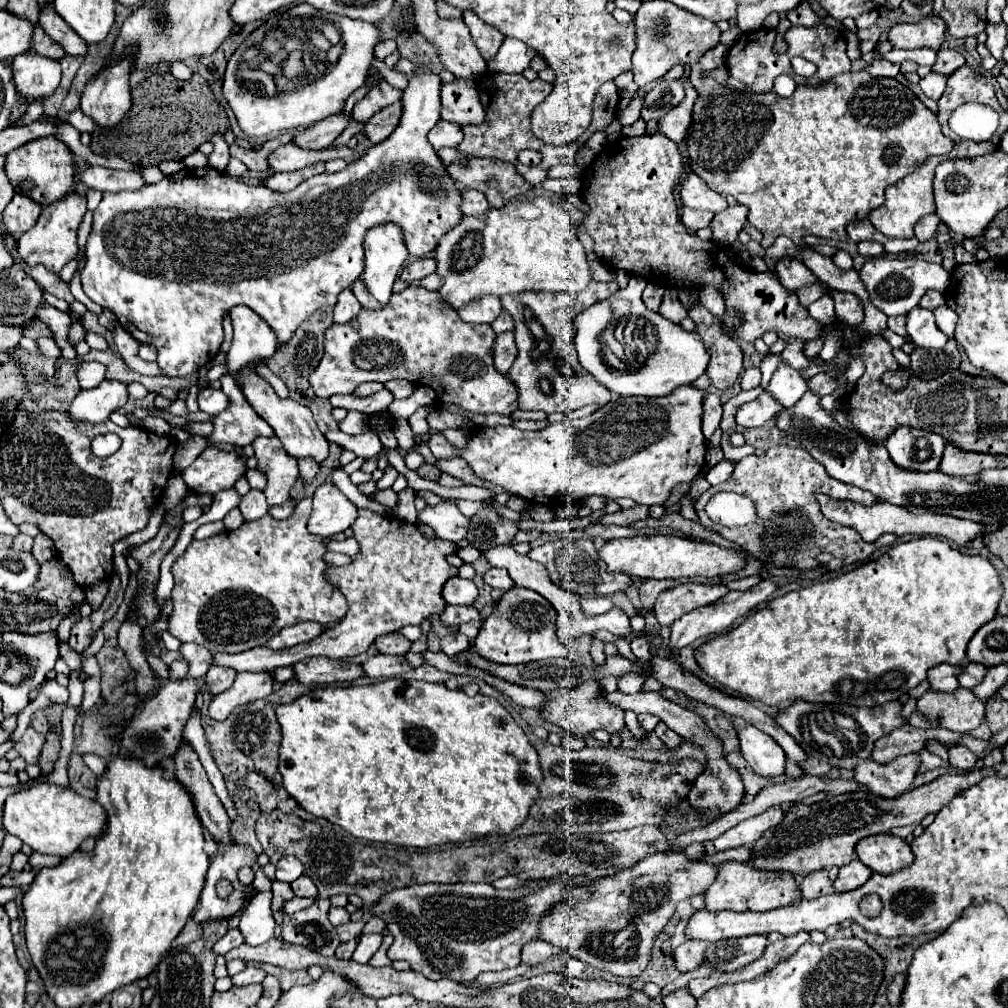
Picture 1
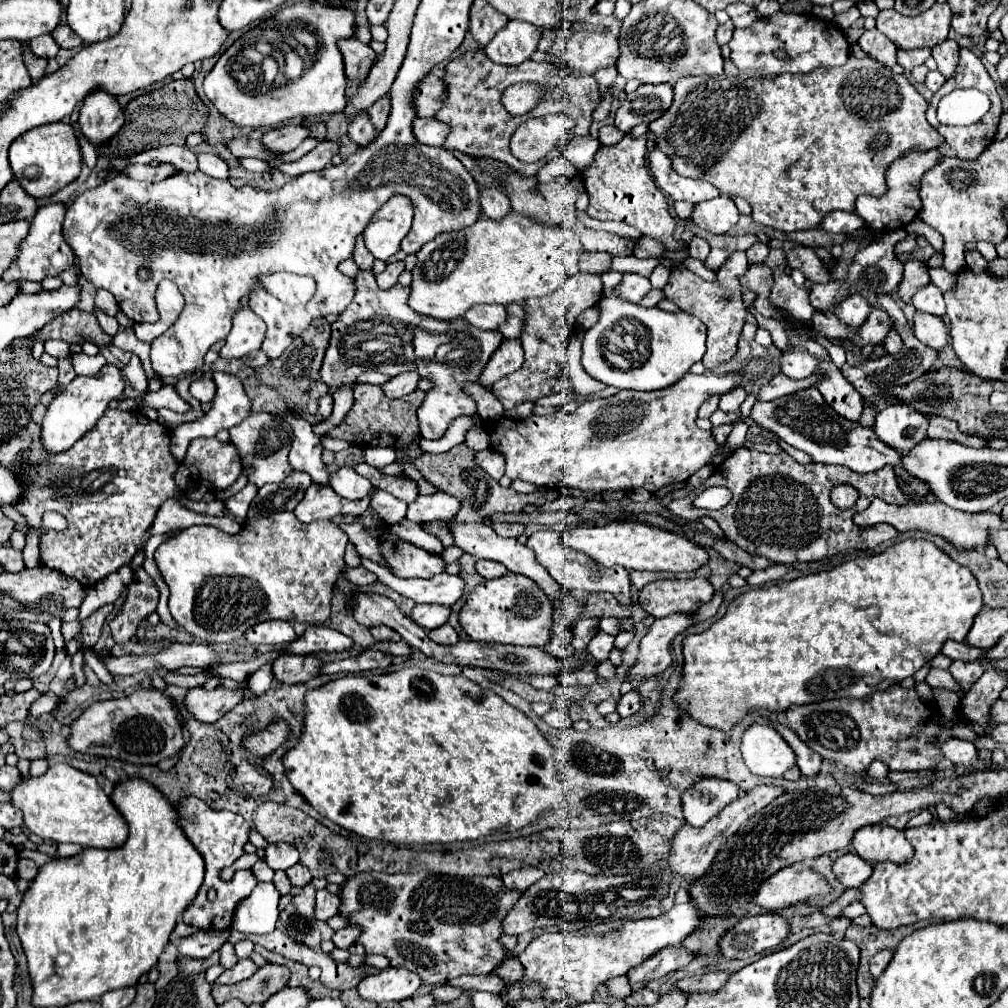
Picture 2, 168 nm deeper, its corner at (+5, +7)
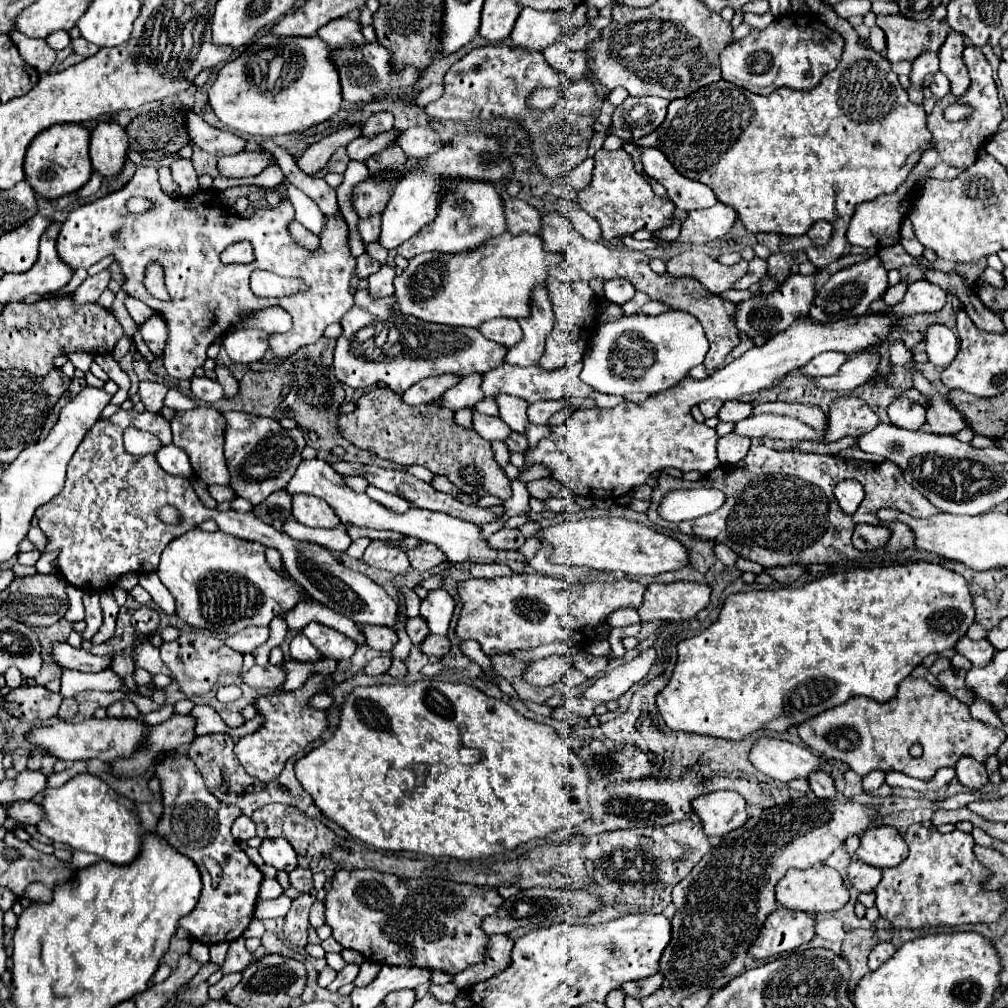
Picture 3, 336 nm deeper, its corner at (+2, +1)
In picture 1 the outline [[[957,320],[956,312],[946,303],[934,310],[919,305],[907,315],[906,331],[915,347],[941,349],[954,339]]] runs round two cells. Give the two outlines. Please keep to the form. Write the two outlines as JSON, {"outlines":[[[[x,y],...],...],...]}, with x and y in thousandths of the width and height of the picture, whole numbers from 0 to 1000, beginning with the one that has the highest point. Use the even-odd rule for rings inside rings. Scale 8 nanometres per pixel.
{"outlines":[[[[938,301],[935,304],[931,304],[931,306],[927,306],[925,311],[927,311],[931,325],[940,333],[940,336],[946,336],[947,324],[950,317],[948,310]]],[[[909,304],[900,313],[899,328],[908,344],[934,346],[941,339],[940,333],[929,322],[925,308]]]]}

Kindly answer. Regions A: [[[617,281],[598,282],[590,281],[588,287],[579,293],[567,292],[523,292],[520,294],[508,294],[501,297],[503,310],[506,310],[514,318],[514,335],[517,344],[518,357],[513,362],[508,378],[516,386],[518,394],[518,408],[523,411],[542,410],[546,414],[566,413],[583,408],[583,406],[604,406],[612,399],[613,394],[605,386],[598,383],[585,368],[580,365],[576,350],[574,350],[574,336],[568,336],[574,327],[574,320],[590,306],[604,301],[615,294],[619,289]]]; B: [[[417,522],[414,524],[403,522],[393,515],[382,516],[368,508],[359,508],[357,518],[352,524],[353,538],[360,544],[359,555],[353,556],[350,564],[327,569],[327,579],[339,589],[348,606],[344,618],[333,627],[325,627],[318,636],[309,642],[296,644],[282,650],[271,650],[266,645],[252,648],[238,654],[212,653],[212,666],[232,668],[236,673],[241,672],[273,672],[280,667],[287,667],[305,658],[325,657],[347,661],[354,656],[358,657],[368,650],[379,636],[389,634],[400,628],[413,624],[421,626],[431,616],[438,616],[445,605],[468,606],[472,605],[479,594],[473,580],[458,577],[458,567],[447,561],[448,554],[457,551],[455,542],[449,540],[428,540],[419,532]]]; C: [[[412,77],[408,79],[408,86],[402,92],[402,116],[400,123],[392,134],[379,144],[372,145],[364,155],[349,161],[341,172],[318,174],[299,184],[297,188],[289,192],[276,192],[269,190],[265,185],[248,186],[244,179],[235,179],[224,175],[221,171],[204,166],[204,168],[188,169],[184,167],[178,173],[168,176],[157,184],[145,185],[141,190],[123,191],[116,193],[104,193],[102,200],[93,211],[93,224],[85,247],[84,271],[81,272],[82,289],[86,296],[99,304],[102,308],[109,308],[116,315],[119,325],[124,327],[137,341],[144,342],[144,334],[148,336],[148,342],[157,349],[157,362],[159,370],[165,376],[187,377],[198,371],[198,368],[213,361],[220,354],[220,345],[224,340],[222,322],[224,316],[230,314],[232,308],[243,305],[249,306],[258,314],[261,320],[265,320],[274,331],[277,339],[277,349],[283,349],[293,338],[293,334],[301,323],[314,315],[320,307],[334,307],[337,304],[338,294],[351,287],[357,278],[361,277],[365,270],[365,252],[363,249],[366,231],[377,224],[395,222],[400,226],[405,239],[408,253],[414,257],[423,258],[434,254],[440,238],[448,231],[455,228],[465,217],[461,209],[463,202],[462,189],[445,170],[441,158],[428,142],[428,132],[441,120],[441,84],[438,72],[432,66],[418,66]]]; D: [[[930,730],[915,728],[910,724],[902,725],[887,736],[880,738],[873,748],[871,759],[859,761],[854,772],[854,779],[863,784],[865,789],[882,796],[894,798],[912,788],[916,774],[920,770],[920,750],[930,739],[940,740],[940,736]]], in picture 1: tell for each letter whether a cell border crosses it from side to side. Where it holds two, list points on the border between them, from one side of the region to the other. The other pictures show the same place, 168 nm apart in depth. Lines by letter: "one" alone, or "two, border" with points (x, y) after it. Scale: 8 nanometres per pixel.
A: one
B: two, border (456, 576), (450, 577), (441, 587), (441, 597), (445, 604)
C: one
D: two, border (918, 752), (911, 751), (904, 755), (898, 755), (886, 763), (880, 763), (871, 759)

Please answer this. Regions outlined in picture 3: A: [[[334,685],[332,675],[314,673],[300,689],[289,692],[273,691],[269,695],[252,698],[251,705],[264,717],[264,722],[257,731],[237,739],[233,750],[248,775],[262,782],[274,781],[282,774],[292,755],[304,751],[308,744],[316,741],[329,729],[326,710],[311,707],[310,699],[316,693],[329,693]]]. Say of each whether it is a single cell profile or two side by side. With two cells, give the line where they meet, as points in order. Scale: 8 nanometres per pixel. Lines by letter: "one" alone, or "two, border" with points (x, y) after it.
A: one

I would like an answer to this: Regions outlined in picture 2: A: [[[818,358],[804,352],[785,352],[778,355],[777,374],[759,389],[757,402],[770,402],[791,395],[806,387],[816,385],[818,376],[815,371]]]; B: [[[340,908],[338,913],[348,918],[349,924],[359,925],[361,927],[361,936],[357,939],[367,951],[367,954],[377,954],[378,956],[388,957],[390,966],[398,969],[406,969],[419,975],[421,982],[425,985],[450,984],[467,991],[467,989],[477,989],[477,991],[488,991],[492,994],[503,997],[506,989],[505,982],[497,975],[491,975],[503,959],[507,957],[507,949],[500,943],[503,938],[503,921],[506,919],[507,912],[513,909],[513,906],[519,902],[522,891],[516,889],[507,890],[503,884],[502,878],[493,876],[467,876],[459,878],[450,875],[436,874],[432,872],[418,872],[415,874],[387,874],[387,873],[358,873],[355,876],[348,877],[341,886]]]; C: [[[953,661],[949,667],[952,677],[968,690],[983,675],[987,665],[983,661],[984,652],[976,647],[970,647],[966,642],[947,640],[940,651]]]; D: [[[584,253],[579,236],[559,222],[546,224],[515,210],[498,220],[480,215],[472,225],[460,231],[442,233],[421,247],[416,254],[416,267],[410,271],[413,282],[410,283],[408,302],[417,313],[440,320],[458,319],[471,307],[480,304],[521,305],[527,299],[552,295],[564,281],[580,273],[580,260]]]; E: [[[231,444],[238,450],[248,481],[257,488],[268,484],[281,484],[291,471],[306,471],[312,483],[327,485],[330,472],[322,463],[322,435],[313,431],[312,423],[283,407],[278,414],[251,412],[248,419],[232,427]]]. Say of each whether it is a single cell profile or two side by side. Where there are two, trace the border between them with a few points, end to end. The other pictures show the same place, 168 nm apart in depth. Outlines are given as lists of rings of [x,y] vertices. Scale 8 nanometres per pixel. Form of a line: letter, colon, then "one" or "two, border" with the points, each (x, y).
A: two, border (777, 373), (795, 380), (814, 374)
B: two, border (489, 974), (462, 974), (451, 978), (448, 982)
C: two, border (982, 659), (967, 661), (953, 661)
D: one
E: two, border (277, 415), (281, 416), (288, 423), (291, 430), (287, 460), (294, 469)

